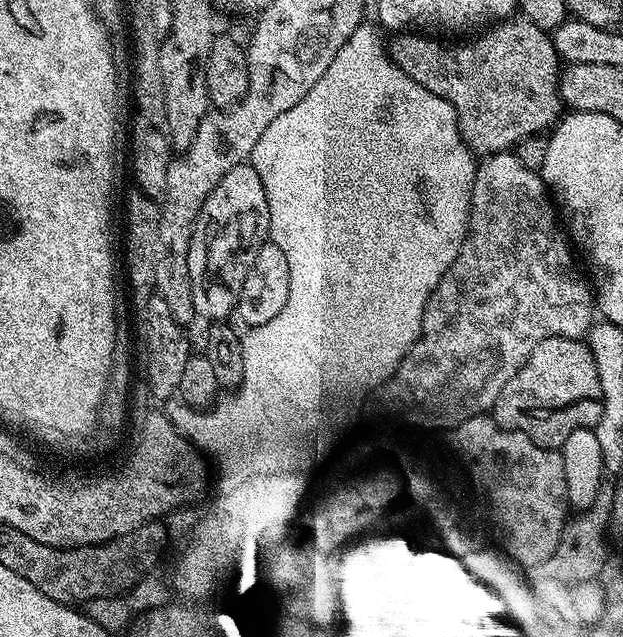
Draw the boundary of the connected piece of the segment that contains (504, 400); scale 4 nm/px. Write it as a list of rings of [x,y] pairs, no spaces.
[[[554,336],[542,340],[542,344],[534,348],[526,364],[513,376],[510,384],[506,384],[502,392],[498,392],[498,400],[492,405],[490,414],[504,430],[524,431],[540,446],[560,448],[570,432],[578,432],[578,428],[595,428],[600,422],[603,407],[602,384],[598,380],[598,368],[587,341]]]

